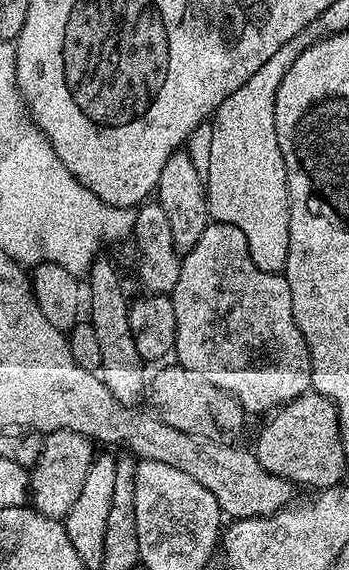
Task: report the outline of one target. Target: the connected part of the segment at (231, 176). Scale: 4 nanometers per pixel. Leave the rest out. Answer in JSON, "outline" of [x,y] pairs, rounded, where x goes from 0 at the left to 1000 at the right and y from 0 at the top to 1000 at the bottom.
{"outline":[[[862,63],[811,74],[673,165],[650,170],[605,205],[605,291],[593,304],[599,377],[619,391],[685,396],[708,418],[731,467],[802,479],[828,437],[828,335],[822,298],[788,235],[788,165],[834,109],[880,81]]]}

